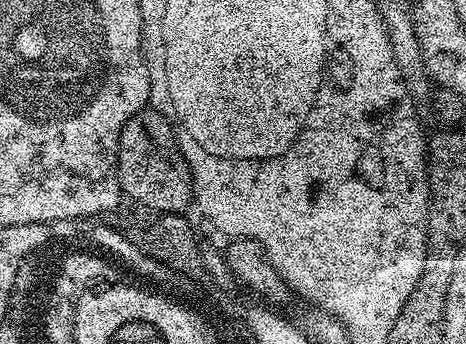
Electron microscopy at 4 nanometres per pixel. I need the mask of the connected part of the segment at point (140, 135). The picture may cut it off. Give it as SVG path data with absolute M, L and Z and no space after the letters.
M153 108L138 110L119 137L119 188L132 203L156 206L157 214L180 214L180 209L191 195L191 169L175 139L175 129L161 112Z

